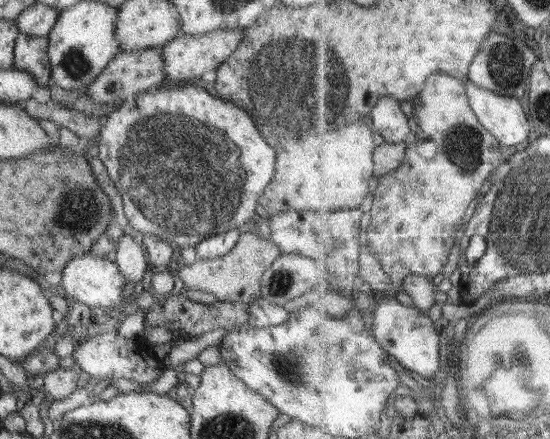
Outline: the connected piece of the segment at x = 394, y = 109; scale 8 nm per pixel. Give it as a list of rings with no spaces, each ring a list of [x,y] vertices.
[[[380,100],[372,112],[374,126],[381,132],[389,143],[403,143],[409,140],[409,136],[413,134],[411,124],[409,124],[409,116],[405,114],[401,100]]]

